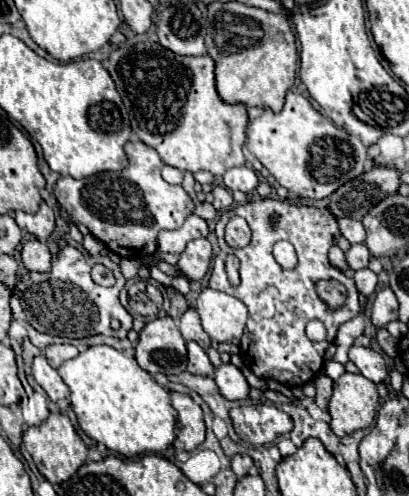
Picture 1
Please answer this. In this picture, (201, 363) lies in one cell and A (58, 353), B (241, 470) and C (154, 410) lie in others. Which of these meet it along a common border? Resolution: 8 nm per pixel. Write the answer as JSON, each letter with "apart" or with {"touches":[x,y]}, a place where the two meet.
{"A":"apart","B":"apart","C":"apart"}

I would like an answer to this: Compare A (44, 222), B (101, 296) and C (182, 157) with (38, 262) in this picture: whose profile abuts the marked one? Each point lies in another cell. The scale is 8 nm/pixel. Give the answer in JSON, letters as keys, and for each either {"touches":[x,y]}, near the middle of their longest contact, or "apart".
{"A":{"touches":[37,238]},"B":{"touches":[44,271]},"C":"apart"}

